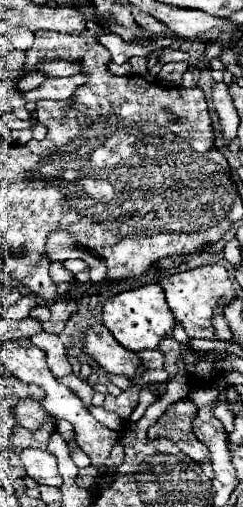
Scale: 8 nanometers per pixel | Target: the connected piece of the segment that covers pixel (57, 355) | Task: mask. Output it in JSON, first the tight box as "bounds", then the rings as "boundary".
{"bounds":[32,332,74,378],"boundary":[[[40,332],[40,334],[32,336],[32,342],[34,342],[40,350],[44,350],[48,368],[50,368],[50,372],[52,372],[56,378],[64,378],[64,376],[74,374],[72,364],[68,362],[68,356],[66,356],[66,348],[64,348],[62,340],[60,340],[56,334]]]}

